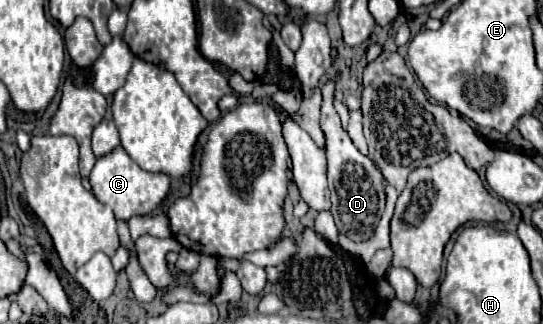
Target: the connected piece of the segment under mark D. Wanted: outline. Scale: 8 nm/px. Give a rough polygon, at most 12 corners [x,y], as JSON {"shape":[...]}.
{"shape":[[323,86],[331,214],[341,234],[371,238],[385,210],[377,162],[351,142]]}

